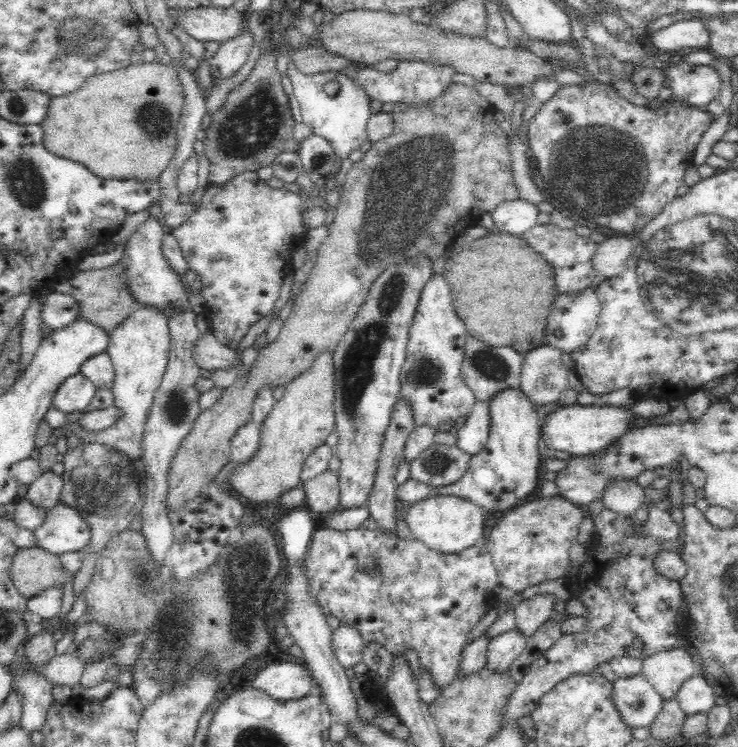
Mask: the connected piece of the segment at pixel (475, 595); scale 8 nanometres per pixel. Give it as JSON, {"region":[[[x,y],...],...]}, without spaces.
{"region":[[[360,527],[358,529],[346,531],[326,528],[326,530],[316,530],[314,532],[308,552],[306,552],[304,567],[306,567],[306,577],[310,579],[311,592],[322,606],[322,611],[324,611],[326,615],[334,614],[340,621],[356,624],[356,627],[360,629],[360,635],[362,635],[363,642],[378,641],[384,644],[386,649],[392,654],[413,648],[418,652],[419,662],[422,663],[424,667],[430,669],[434,681],[436,681],[440,687],[445,687],[458,672],[461,652],[466,644],[466,638],[468,638],[470,630],[474,628],[474,625],[490,610],[497,600],[496,590],[499,584],[498,571],[496,570],[493,561],[489,559],[488,552],[481,540],[457,553],[448,554],[436,552],[435,550],[432,550],[432,548],[426,546],[423,542],[413,538],[406,541],[398,538],[396,535],[384,535],[378,531],[378,528],[375,530],[366,530],[366,528]]]}

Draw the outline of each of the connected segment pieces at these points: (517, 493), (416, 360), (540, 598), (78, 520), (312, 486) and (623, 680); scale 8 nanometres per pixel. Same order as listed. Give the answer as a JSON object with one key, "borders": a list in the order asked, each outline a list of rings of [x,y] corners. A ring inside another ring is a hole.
{"borders":[[[[504,387],[501,391],[494,392],[493,396],[489,398],[487,405],[490,422],[489,436],[485,448],[471,457],[469,468],[460,480],[456,480],[454,484],[437,487],[436,495],[458,496],[482,507],[487,514],[498,512],[499,515],[512,510],[512,508],[522,503],[522,499],[536,487],[540,462],[539,432],[541,427],[538,425],[535,405],[520,387]]],[[[432,275],[421,292],[400,374],[400,393],[414,409],[416,426],[428,424],[436,431],[446,431],[473,409],[476,397],[461,373],[463,350],[469,335],[453,307],[453,296],[445,278]]],[[[534,594],[515,608],[518,631],[529,637],[545,620],[553,614],[559,599],[554,594]]],[[[56,503],[49,510],[46,521],[38,526],[34,531],[34,547],[41,548],[50,554],[61,555],[64,552],[79,551],[90,538],[90,527],[86,525],[86,520],[82,519],[78,512],[64,503]]],[[[326,470],[304,483],[303,487],[310,512],[316,514],[333,512],[340,504],[339,475]]],[[[641,672],[634,676],[616,677],[611,683],[611,701],[626,728],[647,727],[656,718],[663,700]]]]}

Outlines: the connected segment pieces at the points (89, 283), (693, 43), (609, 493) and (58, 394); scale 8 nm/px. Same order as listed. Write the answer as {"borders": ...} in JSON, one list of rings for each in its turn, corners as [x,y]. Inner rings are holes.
{"borders":[[[[121,262],[104,269],[74,270],[68,277],[72,285],[69,295],[78,303],[77,320],[88,320],[94,326],[102,329],[108,336],[136,307],[136,302],[126,288],[126,274],[123,274]]],[[[682,20],[658,28],[647,38],[645,44],[659,54],[687,49],[708,49],[710,33],[700,20]]],[[[617,479],[617,482],[606,490],[602,503],[612,512],[630,517],[642,506],[645,499],[644,489],[637,484],[637,480]]],[[[80,372],[67,376],[52,395],[51,406],[66,414],[82,412],[88,408],[96,387]]]]}

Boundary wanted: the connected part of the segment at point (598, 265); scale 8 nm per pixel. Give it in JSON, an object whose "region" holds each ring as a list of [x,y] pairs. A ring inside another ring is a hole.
{"region":[[[624,234],[606,237],[598,243],[593,259],[593,267],[599,276],[610,280],[626,269],[626,261],[630,259],[634,246],[630,238]]]}

